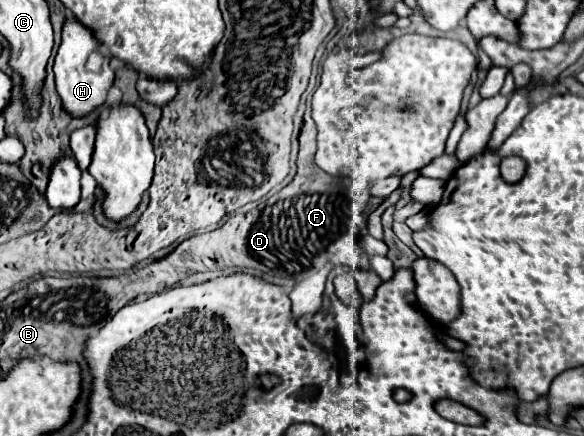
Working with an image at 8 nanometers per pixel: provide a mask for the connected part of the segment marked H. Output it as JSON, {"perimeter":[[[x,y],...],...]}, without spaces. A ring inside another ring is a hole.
{"perimeter":[[[74,17],[66,21],[64,31],[62,31],[62,43],[58,47],[56,61],[54,61],[54,75],[56,75],[56,89],[62,99],[62,107],[72,117],[86,117],[94,113],[98,107],[106,103],[108,93],[114,87],[114,71],[108,65],[110,57],[106,55],[102,57],[102,67],[98,73],[90,71],[86,65],[90,55],[98,51],[98,45],[100,43],[96,41],[94,33],[88,27],[82,27],[82,23],[78,23]]]}

